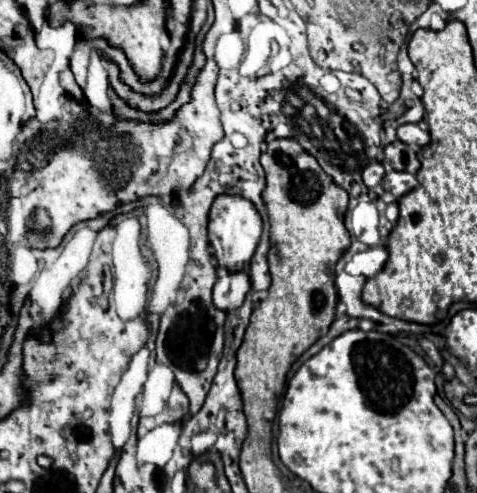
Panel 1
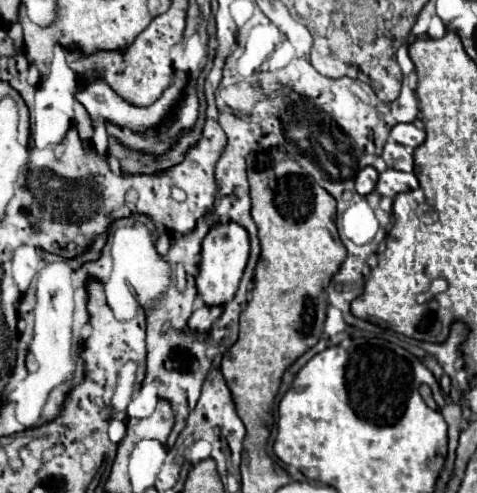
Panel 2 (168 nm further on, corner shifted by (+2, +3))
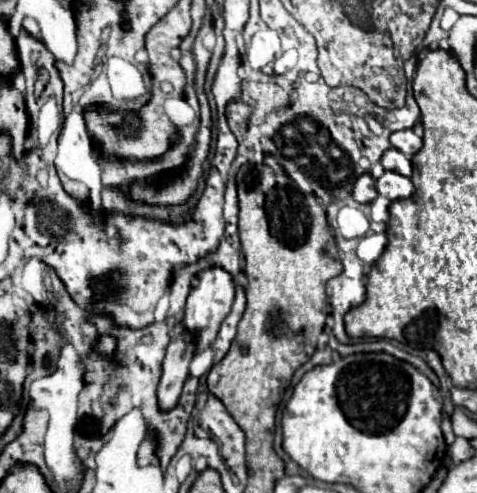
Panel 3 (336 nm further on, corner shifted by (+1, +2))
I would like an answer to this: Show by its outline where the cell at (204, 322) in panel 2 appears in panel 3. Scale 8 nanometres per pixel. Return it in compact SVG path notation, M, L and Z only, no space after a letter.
M182 330L168 344L164 362L162 362L162 378L158 382L158 408L160 412L168 412L178 404L184 380L188 378L188 364L194 356L194 342Z

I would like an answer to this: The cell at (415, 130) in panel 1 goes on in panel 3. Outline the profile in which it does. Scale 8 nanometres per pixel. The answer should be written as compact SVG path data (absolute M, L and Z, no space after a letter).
M398 130L390 136L390 142L396 150L406 156L414 156L422 148L422 138L414 134L414 130Z

